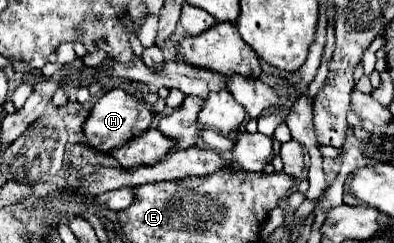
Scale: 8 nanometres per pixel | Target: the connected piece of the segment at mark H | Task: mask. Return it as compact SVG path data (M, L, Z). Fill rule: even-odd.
M114 88L110 92L106 92L92 108L90 108L90 116L82 126L82 142L94 146L100 152L108 152L114 150L116 146L126 144L132 136L142 134L144 130L150 128L152 120L156 118L156 114L152 112L152 106L148 106L144 100L136 98L134 94L128 94L120 88Z

